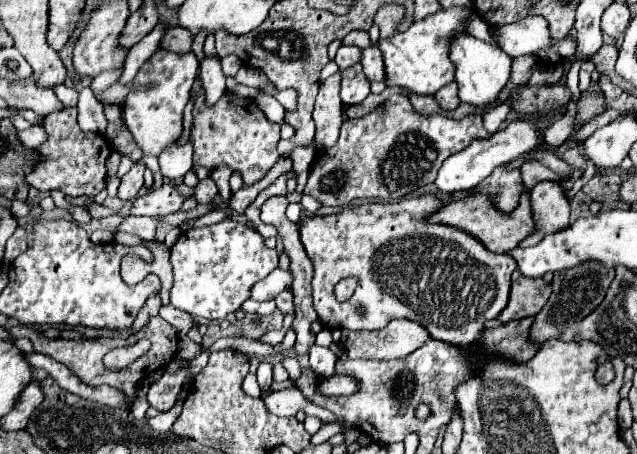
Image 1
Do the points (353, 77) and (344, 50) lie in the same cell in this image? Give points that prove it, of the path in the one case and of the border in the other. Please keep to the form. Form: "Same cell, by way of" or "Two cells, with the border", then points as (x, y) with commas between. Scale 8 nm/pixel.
Two cells, with the border (343, 73), (348, 68), (351, 68), (352, 66), (355, 66), (356, 64), (360, 63)

